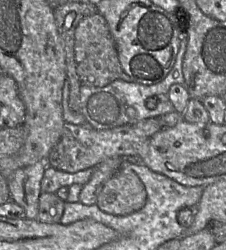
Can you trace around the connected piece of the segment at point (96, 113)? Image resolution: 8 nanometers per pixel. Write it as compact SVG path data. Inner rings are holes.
M186 34L180 43L179 52L172 69L168 75L159 83L153 85L142 85L125 80L115 80L104 87L88 87L81 85L80 103L81 114L85 117L86 124L98 130L108 130L122 125L134 125L141 120L160 117L162 115L176 111L168 97L170 87L175 84L184 84L182 76L183 59L186 51ZM157 95L159 103L154 109L148 109L146 100Z

